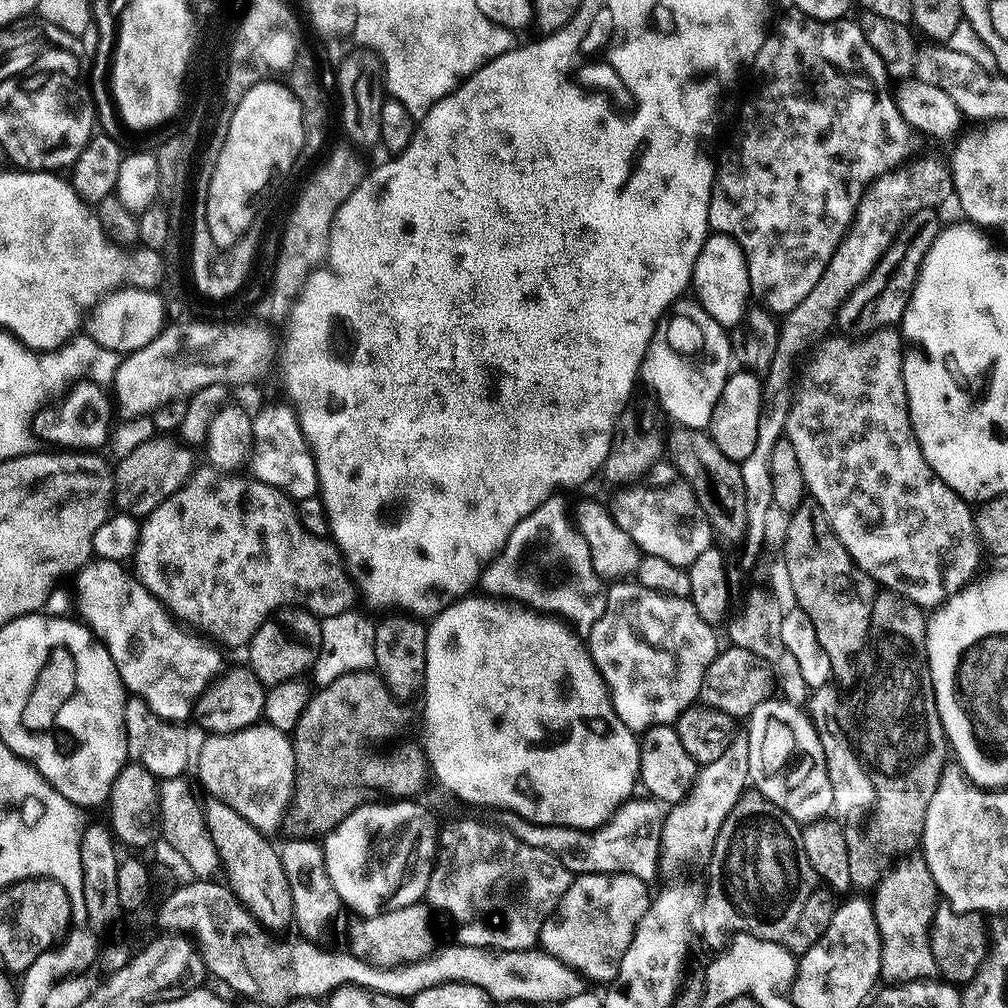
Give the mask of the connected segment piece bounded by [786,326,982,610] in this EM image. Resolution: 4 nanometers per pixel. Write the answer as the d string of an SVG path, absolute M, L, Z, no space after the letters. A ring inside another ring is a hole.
M881 326L868 336L865 340L847 340L844 336L829 335L827 338L815 345L812 357L803 365L804 377L799 377L794 388L792 397L792 409L788 415L788 426L786 429L786 439L790 446L794 446L794 451L798 453L798 466L802 466L802 478L807 495L824 511L824 517L828 519L828 524L834 530L838 542L846 546L850 558L859 568L871 576L881 589L889 592L897 592L899 596L906 596L913 600L915 604L925 610L935 610L953 596L960 588L969 583L977 575L976 567L980 564L980 552L982 545L977 530L974 525L974 516L968 508L969 501L963 500L926 462L926 458L920 449L918 438L912 429L912 419L908 413L908 399L906 398L906 382L904 381L904 353L902 351L902 337L895 327ZM948 548L948 561L944 564L944 569L937 576L932 576L932 552L944 552Z

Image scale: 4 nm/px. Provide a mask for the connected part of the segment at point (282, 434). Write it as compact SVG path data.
M272 404L252 416L250 472L260 482L280 488L293 501L301 502L317 495L320 483L316 473L316 459L312 456L308 439L300 429L296 409L291 404Z

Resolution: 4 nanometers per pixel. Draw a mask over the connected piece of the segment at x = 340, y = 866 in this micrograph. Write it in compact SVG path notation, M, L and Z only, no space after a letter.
M371 802L364 804L356 808L340 825L323 837L326 871L330 874L330 882L334 882L334 890L338 890L341 905L345 909L353 908L357 917L376 916L380 912L389 912L390 910L398 910L402 906L419 904L425 899L432 865L436 863L438 855L438 824L432 821L431 814L422 805L416 803L420 802Z

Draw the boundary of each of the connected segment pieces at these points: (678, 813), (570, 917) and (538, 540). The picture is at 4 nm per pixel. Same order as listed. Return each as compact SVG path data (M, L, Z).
M736 734L733 735L730 746L726 754L722 754L722 758L714 758L714 762L703 765L697 771L688 797L667 809L660 839L661 873L676 872L679 868L686 867L691 860L703 861L711 857L712 847L722 822L726 822L730 810L749 787L749 762L750 746L747 735Z
M621 872L577 875L564 897L558 902L555 912L542 926L539 947L580 973L585 981L597 980L601 986L611 984L618 975L618 966L622 966L622 958L626 958L626 950L630 950L630 942L634 938L638 922L642 922L642 914L646 914L648 909L650 903L648 888L649 885L642 878L634 878Z
M563 495L551 496L538 510L526 514L518 526L510 534L510 538L504 543L504 549L497 552L492 563L485 568L480 575L479 587L487 595L493 598L503 598L509 602L523 604L533 610L543 610L569 624L581 634L586 634L602 618L606 610L608 593L605 581L594 570L594 562L590 558L590 546L586 538L582 538L573 513L570 511L570 504L562 498Z

